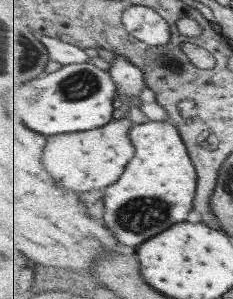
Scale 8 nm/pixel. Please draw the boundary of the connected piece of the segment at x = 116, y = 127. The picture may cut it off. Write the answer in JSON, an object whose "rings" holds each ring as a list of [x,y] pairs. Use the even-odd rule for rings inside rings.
{"rings":[[[128,118],[114,119],[107,128],[97,128],[95,132],[71,132],[67,136],[50,136],[47,156],[43,158],[47,171],[53,178],[69,190],[87,192],[95,188],[111,186],[125,172],[125,166],[135,158],[135,146],[131,144],[129,132],[134,123]]]}

